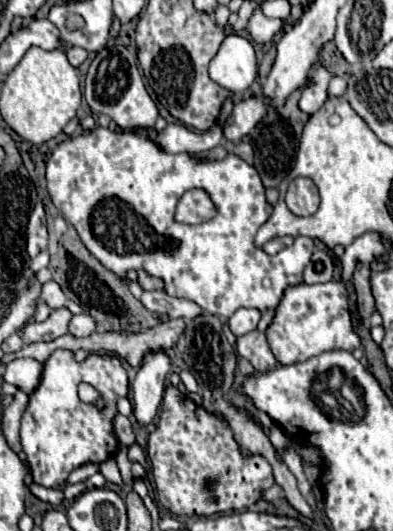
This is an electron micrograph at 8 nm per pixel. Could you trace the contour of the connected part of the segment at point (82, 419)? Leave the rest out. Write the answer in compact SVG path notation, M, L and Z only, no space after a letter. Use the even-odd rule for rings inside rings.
M56 350L46 362L40 386L30 394L28 408L22 416L22 450L30 464L30 472L36 484L46 488L60 488L68 474L86 462L104 462L110 458L110 432L112 432L112 456L118 450L118 438L112 430L112 418L116 416L116 400L128 396L128 374L118 358L90 354L82 364L74 360L70 350ZM88 382L96 386L104 402L102 408L84 404L78 398L78 384Z

